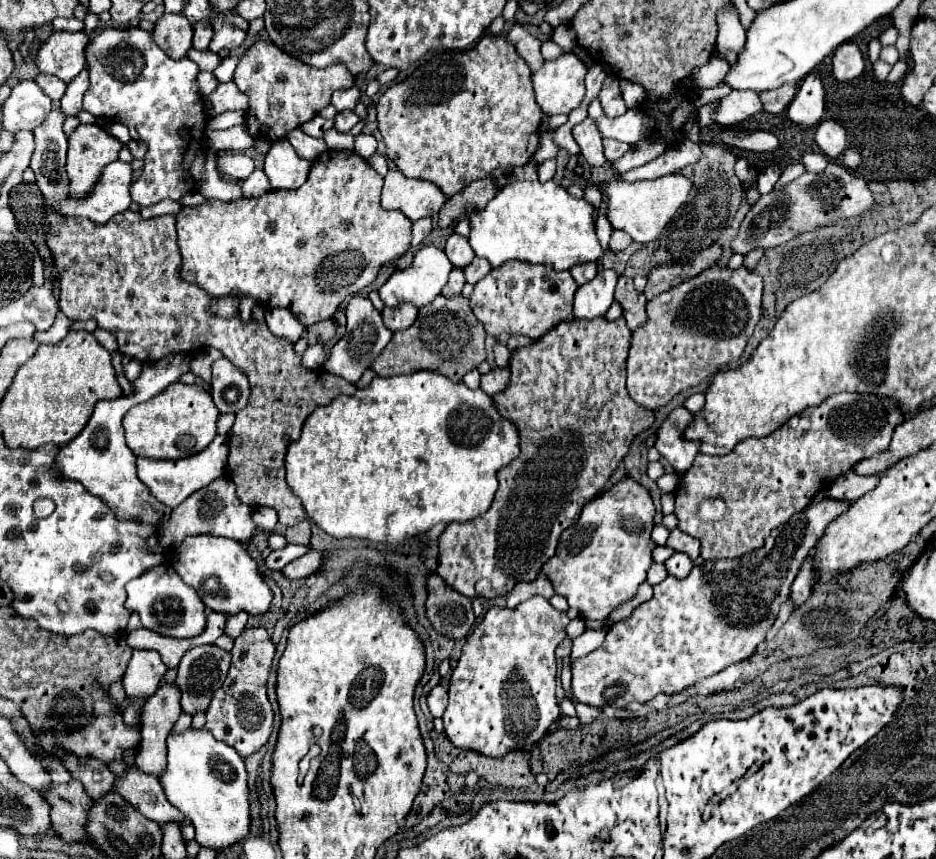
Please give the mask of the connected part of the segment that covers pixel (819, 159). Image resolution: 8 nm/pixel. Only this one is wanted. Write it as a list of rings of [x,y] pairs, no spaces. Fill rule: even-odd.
[[[811,152],[811,154],[805,154],[801,158],[803,166],[805,166],[805,172],[821,172],[825,170],[825,166],[829,164],[829,160],[823,156],[823,154],[817,154],[817,152]]]

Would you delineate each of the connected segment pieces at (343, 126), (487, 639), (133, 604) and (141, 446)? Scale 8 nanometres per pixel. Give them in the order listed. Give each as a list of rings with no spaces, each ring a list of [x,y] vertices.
[[[343,110],[343,112],[339,112],[339,114],[335,116],[335,130],[337,130],[337,132],[349,132],[359,120],[361,120],[361,118],[359,118],[355,112]]]
[[[533,596],[519,604],[515,610],[491,606],[485,618],[475,626],[473,634],[465,640],[461,658],[451,676],[449,706],[443,714],[443,726],[447,738],[457,748],[475,750],[483,756],[501,758],[509,750],[533,746],[541,736],[549,732],[549,726],[559,718],[559,704],[555,700],[557,684],[557,658],[555,648],[567,638],[565,626],[569,618],[565,612],[555,610],[549,600]]]
[[[159,564],[149,568],[141,578],[131,580],[125,588],[127,588],[125,608],[139,614],[143,628],[171,638],[193,638],[201,634],[201,630],[205,628],[203,614],[205,606],[201,598],[191,586],[185,586],[185,582],[181,582],[171,564]]]
[[[175,382],[151,400],[133,406],[123,418],[123,428],[127,446],[133,454],[153,460],[179,460],[197,454],[211,444],[217,434],[217,418],[219,410],[207,390],[197,384],[187,386]]]

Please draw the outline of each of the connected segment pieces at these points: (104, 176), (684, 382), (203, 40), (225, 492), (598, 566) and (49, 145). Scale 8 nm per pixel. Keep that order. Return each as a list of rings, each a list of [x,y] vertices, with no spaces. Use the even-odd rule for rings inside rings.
[[[115,160],[101,170],[101,178],[85,194],[85,198],[71,198],[67,204],[61,204],[61,210],[69,216],[89,218],[97,224],[107,222],[115,214],[121,214],[129,208],[131,176],[131,166]]]
[[[719,268],[701,272],[697,278],[659,294],[647,304],[647,324],[637,328],[631,338],[629,362],[627,362],[627,392],[629,396],[647,410],[657,410],[665,406],[681,390],[699,386],[701,382],[711,380],[731,362],[737,362],[747,346],[749,336],[753,334],[759,316],[761,316],[761,290],[763,278],[747,268]]]
[[[197,22],[195,26],[195,36],[193,36],[193,48],[195,50],[209,50],[209,44],[211,44],[211,38],[213,38],[213,28],[209,22]]]
[[[221,476],[213,480],[209,486],[185,498],[173,510],[169,526],[161,530],[159,538],[161,538],[163,548],[177,550],[177,546],[181,546],[181,542],[187,536],[195,536],[195,534],[213,534],[213,536],[225,536],[225,538],[245,542],[253,536],[253,532],[255,532],[255,524],[251,522],[251,506],[243,506],[235,494],[233,482],[229,482],[229,476]]]
[[[623,478],[589,502],[577,524],[561,534],[557,554],[543,564],[555,594],[565,596],[581,618],[593,622],[603,622],[611,610],[631,600],[647,580],[647,570],[653,564],[653,550],[657,546],[651,540],[653,516],[655,506],[649,490],[633,478]]]
[[[53,108],[53,114],[49,114],[49,118],[39,126],[35,134],[35,152],[31,158],[31,168],[35,172],[35,182],[45,198],[45,202],[51,200],[69,200],[69,178],[67,178],[67,170],[65,170],[65,162],[67,162],[67,136],[63,134],[61,126],[63,126],[65,114],[59,108]]]

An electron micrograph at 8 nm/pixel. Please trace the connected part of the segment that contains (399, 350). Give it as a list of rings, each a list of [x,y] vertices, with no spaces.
[[[437,296],[435,302],[419,310],[417,320],[409,330],[393,334],[387,348],[381,352],[381,358],[373,362],[377,376],[395,376],[395,374],[413,374],[419,370],[431,370],[447,376],[451,382],[461,382],[461,378],[475,370],[481,362],[487,360],[485,354],[485,328],[473,316],[469,300],[463,296]]]

